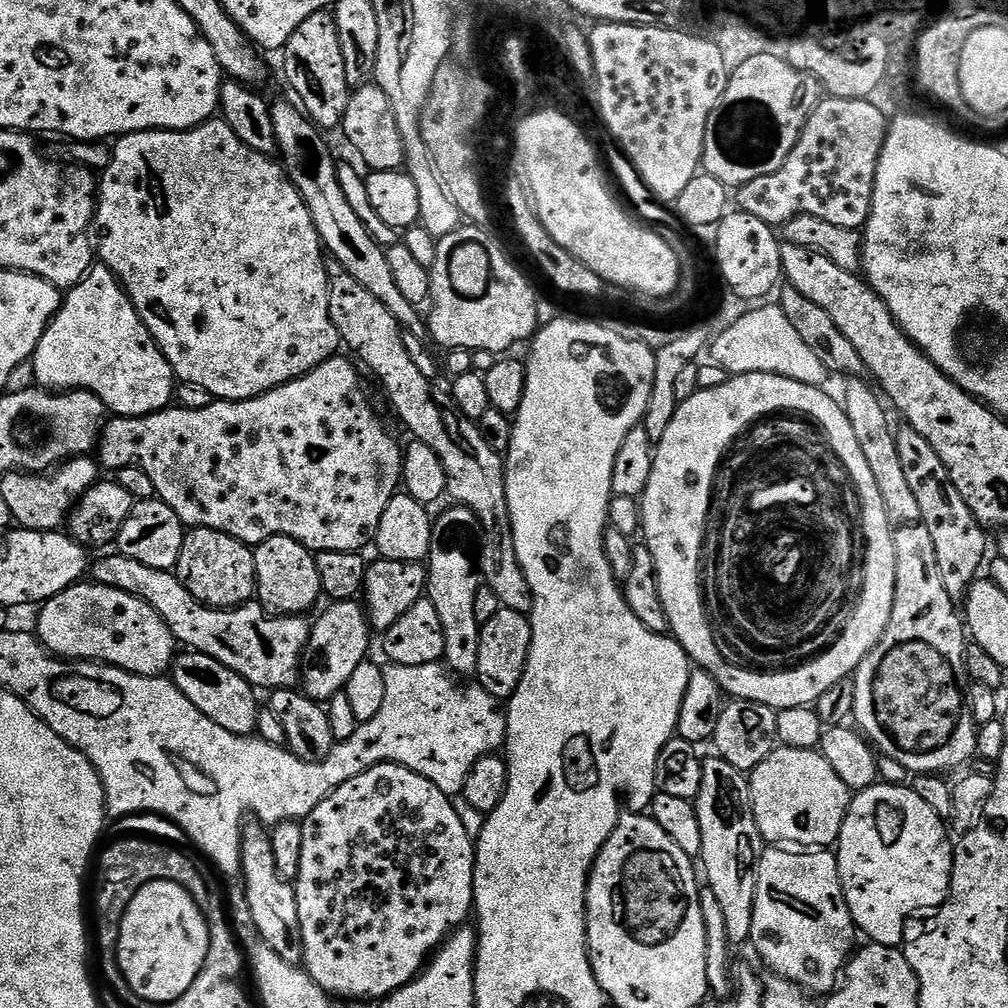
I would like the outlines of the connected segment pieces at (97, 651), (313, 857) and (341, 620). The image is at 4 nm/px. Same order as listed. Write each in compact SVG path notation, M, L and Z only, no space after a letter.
M81 582L39 605L35 635L53 657L113 664L136 676L164 676L173 667L178 645L168 623L146 602L102 586Z
M379 764L358 778L350 778L350 782L342 782L338 790L334 790L302 823L302 866L298 866L298 874L294 881L297 894L298 921L301 922L304 956L302 967L308 976L329 997L345 996L348 1000L373 1000L379 1002L392 992L406 986L413 978L424 971L425 964L439 949L440 945L452 935L453 931L465 923L464 920L474 908L472 887L474 886L474 866L476 865L476 845L473 837L468 837L468 828L455 808L453 797L447 796L434 782L422 778L422 774L414 774L414 770L403 768L401 764Z
M359 599L338 600L311 625L304 657L300 659L300 684L305 696L311 700L327 702L334 694L344 691L350 682L350 674L358 670L363 660L369 659L368 643L374 637L369 625L365 605Z

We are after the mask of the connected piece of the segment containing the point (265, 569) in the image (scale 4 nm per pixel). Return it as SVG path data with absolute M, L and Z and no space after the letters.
M275 536L255 545L255 599L272 616L304 616L322 600L314 553L289 536Z

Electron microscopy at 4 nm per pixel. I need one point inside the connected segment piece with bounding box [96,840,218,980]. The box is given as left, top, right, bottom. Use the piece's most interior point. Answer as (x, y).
(126, 866)

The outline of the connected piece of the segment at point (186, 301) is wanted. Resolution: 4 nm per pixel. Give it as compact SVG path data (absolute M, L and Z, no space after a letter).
M220 118L207 120L187 132L131 132L129 136L119 137L115 144L116 149L104 168L104 177L101 175L98 180L94 248L99 263L116 275L124 291L131 296L137 314L181 381L202 386L216 400L249 400L305 376L341 351L340 332L330 318L328 305L326 253L314 226L314 218L310 218L310 210L306 210L302 194L298 194L290 182L279 159L250 150L250 146L246 146L246 142L242 142L238 134L234 134L234 130L230 130L230 126Z

